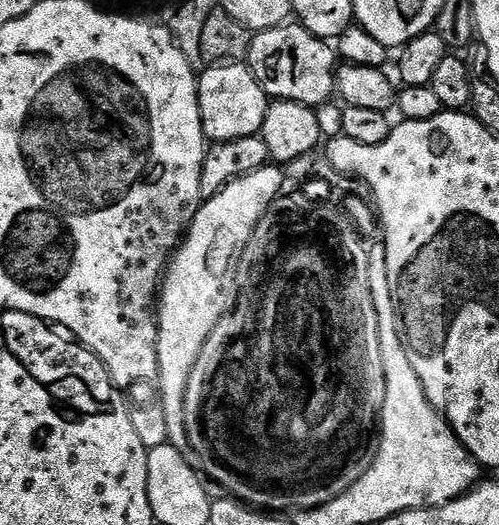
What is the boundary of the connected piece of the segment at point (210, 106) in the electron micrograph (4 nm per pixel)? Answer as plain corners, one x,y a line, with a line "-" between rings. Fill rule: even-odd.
226,61
220,65
206,66
204,69
205,72
197,75
197,104
206,140
213,143
226,143
235,141
239,137
251,137
258,134
271,100
259,85
259,81
255,81
248,66
241,61

